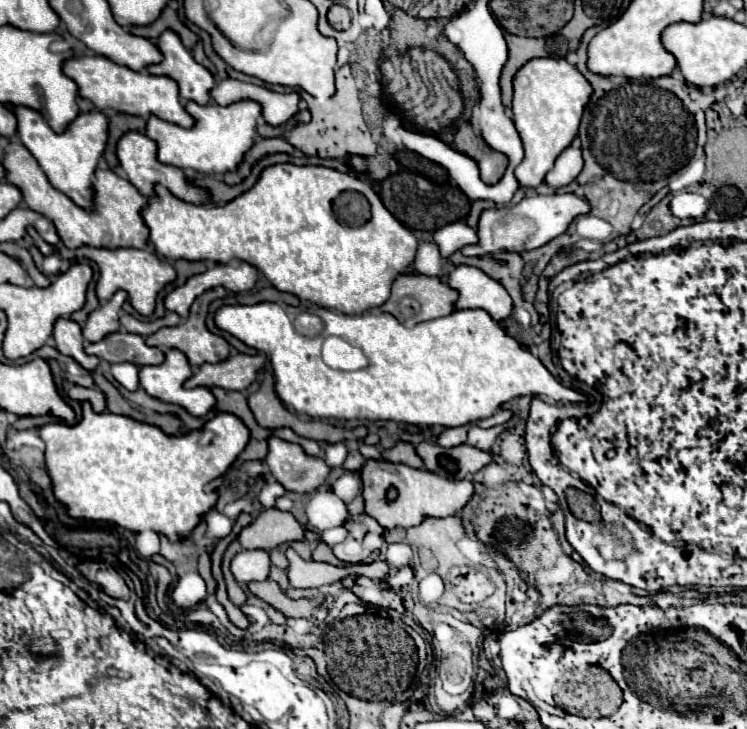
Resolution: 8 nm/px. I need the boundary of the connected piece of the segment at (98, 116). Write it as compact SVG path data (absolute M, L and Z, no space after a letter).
M11 107L17 117L17 135L29 153L37 159L53 187L67 193L77 205L91 209L91 183L97 161L103 155L107 141L107 117L101 111L79 113L63 133L55 133L37 111L27 107Z

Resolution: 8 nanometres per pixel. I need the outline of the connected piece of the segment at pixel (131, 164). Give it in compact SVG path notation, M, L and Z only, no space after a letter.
M127 131L123 133L123 137L117 141L117 159L119 159L119 167L123 169L123 173L127 175L127 181L147 199L155 199L153 187L155 183L163 183L175 197L183 199L183 201L191 201L191 203L199 203L205 199L203 191L189 185L187 177L181 169L173 167L173 165L163 165L157 161L157 145L153 139L149 139L147 135L141 135L137 131Z

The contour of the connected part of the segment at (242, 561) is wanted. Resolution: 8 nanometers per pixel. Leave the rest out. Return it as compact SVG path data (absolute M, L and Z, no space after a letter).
M243 549L231 561L231 573L239 585L247 585L251 581L265 581L269 577L269 567L269 553L261 549Z

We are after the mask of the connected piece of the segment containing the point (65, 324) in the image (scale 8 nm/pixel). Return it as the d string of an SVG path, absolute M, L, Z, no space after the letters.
M57 319L55 321L55 331L53 331L53 339L55 339L55 347L63 353L73 357L75 361L79 361L87 371L93 371L99 363L97 357L91 357L83 351L83 335L81 335L81 327L71 321L71 319Z

